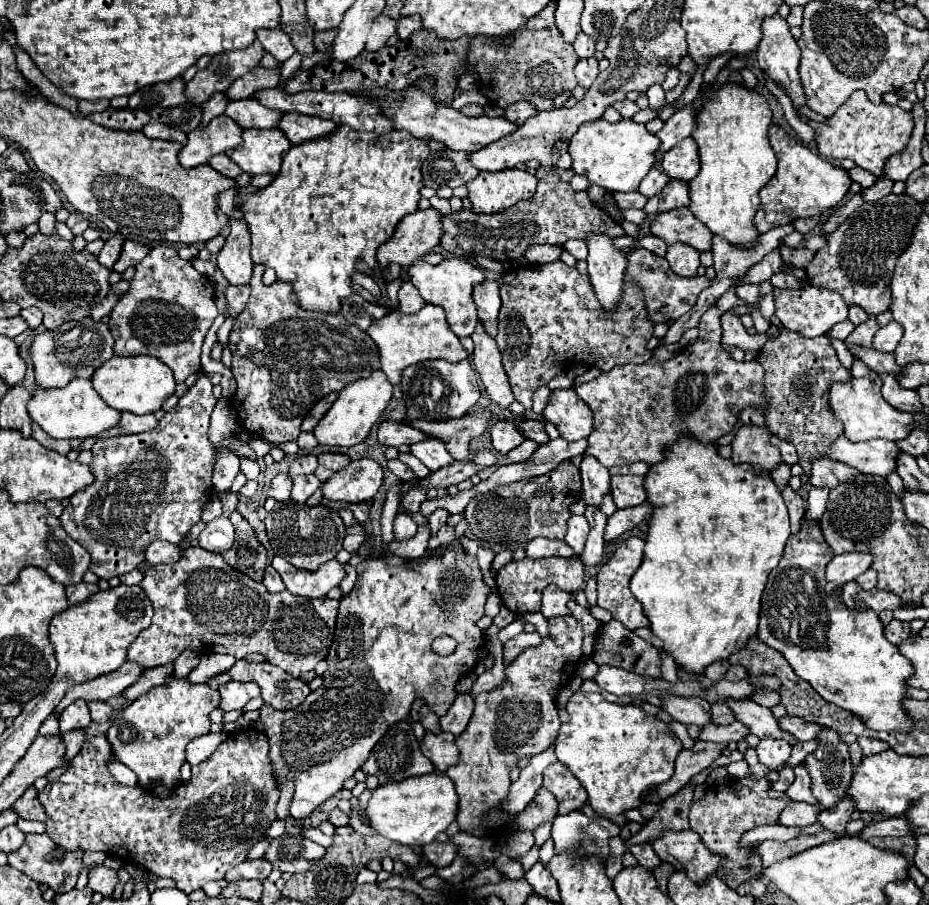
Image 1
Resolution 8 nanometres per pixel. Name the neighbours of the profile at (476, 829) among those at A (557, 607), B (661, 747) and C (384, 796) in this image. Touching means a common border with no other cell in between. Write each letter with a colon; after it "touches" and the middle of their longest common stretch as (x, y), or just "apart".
A: touches (559, 616)
B: touches (559, 725)
C: touches (456, 794)

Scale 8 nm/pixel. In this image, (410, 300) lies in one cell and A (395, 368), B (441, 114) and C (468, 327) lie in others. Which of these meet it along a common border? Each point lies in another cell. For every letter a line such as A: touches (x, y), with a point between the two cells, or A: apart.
A: touches (409, 314)
B: apart
C: touches (418, 290)

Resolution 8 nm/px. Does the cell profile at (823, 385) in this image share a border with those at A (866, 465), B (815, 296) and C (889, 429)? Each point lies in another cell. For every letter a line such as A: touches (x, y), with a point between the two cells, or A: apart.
A: touches (832, 444)
B: touches (803, 334)
C: touches (830, 407)

